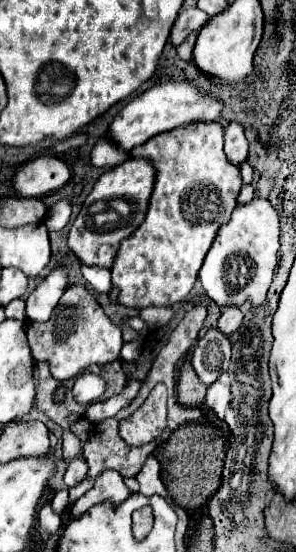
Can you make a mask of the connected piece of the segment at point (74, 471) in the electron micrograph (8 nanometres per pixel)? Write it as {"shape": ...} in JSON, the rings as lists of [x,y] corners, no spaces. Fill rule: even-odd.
{"shape":[[[75,457],[69,467],[67,467],[67,473],[65,473],[65,485],[67,487],[75,487],[77,483],[81,483],[85,477],[87,477],[87,471],[89,471],[89,465],[85,463],[83,457]]]}

